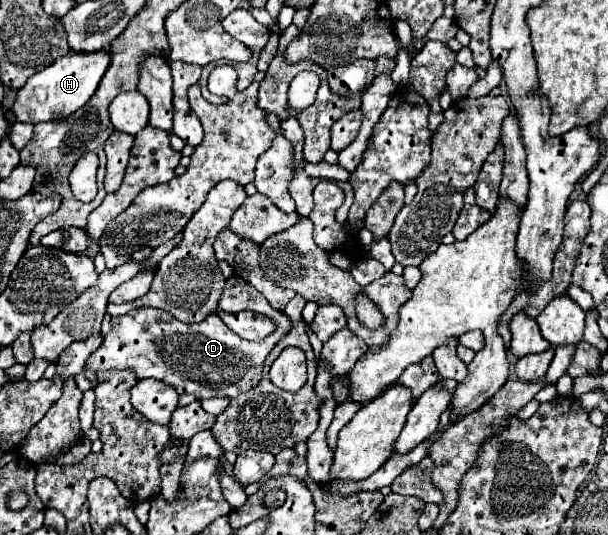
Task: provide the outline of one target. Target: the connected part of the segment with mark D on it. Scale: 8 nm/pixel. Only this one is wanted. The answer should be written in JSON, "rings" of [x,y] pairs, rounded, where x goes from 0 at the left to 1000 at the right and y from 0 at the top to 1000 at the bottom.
{"rings":[[[378,518],[372,525],[365,559],[372,585],[391,581],[421,581],[441,589],[454,600],[457,619],[441,626],[431,637],[405,637],[391,630],[385,619],[372,611],[372,604],[359,589],[345,589],[342,596],[303,607],[283,589],[263,578],[217,578],[207,589],[184,593],[184,611],[171,630],[171,641],[155,656],[141,690],[168,693],[168,690],[214,690],[224,693],[230,708],[263,708],[273,720],[289,723],[293,735],[319,735],[326,746],[332,742],[388,742],[401,731],[421,723],[431,708],[434,671],[447,656],[447,649],[477,622],[480,600],[467,581],[444,574],[428,544],[421,544],[408,525],[395,518]]]}

